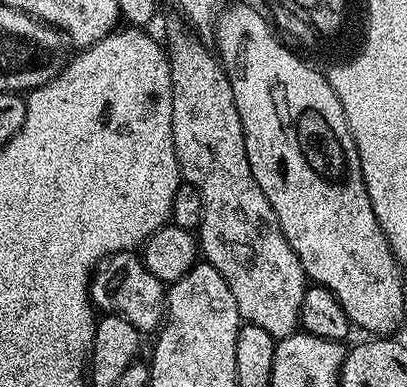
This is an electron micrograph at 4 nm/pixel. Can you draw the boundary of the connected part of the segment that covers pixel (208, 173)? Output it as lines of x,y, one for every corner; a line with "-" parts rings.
175,18
168,23
166,42
166,61
170,65
172,78
172,136
183,182
194,185
194,189
202,193
204,212
198,228
198,247
203,258
214,265
218,273
222,273
222,281
230,285
241,320
258,325
258,329
266,329
266,333
279,341
297,334
300,327
300,306
306,276
294,249
290,249
290,241
286,241
278,225
274,209
270,209
270,201
266,201
266,193
262,193
258,181
254,181
254,173
250,173
242,121
234,105
234,89
230,89
224,68
220,66
217,56
209,48
209,52
204,48
203,41
191,35
196,33
189,30
185,20

